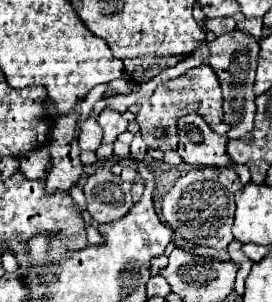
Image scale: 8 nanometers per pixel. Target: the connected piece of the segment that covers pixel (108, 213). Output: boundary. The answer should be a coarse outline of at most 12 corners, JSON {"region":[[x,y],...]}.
{"region":[[108,167],[84,185],[86,209],[98,223],[126,215],[130,187]]}

